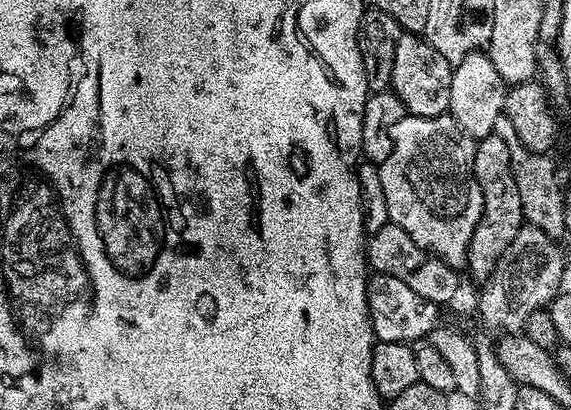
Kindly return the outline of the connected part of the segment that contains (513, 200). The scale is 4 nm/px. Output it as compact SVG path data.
M493 132L488 137L480 137L475 143L473 155L473 171L475 182L479 184L479 190L483 196L483 214L477 223L477 231L473 233L473 239L469 243L467 252L466 272L471 272L471 277L476 283L482 283L493 275L501 255L517 239L519 230L523 228L523 212L521 211L521 191L517 191L517 179L513 179L511 160L509 159L509 147L505 139Z

